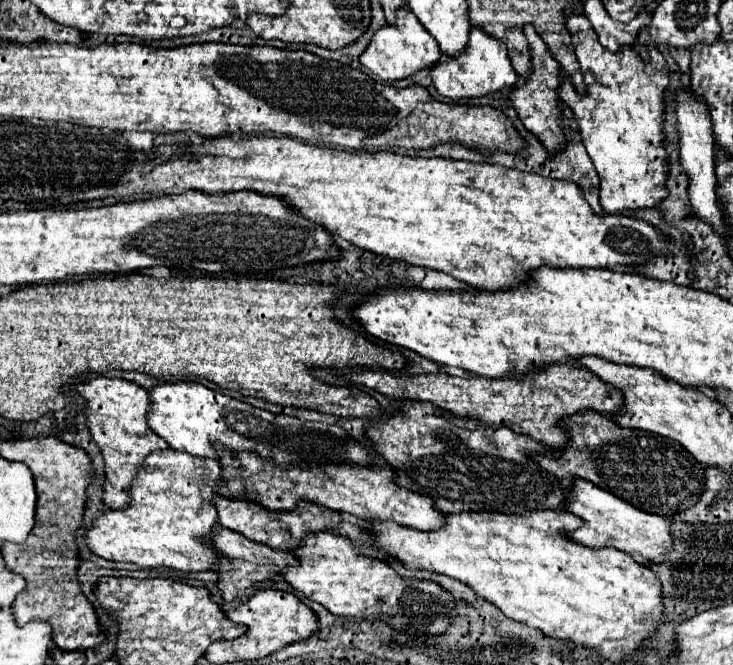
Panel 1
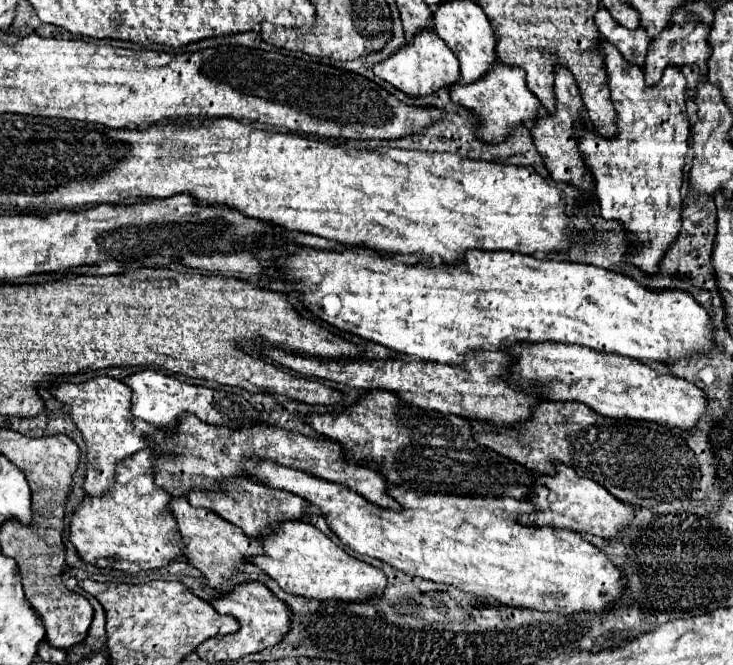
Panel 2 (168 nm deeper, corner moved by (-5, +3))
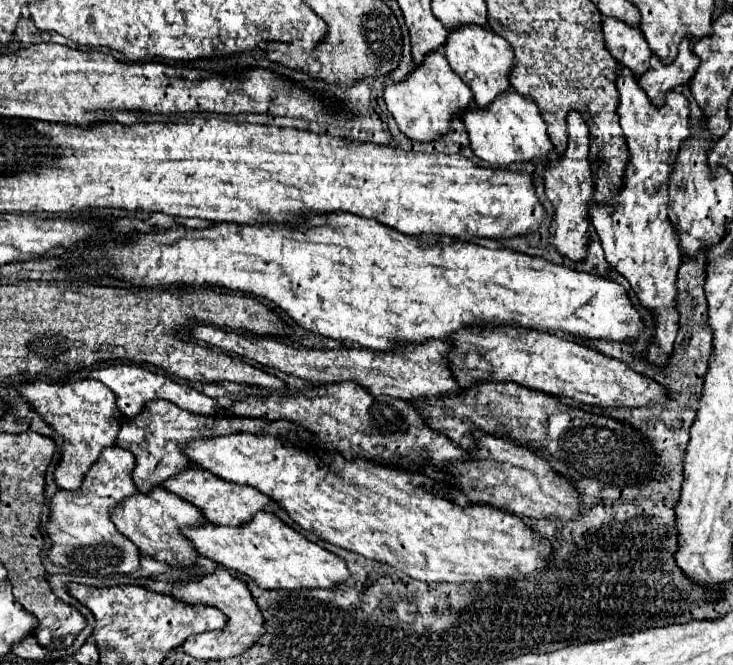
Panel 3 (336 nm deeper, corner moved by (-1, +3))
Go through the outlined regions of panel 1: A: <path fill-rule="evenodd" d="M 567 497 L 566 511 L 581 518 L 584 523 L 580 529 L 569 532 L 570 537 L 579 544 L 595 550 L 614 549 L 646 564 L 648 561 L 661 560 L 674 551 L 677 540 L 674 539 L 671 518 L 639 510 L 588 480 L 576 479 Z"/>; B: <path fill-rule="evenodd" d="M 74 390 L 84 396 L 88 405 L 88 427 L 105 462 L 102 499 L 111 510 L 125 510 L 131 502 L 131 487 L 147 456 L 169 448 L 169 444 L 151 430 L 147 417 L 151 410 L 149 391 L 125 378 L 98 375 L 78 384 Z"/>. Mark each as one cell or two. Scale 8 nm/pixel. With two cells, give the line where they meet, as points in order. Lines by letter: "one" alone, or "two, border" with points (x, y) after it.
A: one
B: one

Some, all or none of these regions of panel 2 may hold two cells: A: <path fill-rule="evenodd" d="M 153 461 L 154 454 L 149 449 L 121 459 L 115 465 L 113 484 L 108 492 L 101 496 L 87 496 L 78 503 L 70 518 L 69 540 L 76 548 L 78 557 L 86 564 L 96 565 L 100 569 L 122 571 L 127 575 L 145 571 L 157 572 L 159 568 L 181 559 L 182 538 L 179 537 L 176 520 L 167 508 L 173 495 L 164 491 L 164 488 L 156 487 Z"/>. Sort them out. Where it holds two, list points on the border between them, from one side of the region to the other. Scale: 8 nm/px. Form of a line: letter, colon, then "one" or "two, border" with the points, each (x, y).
A: one

